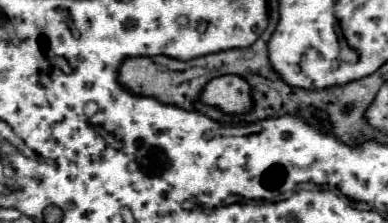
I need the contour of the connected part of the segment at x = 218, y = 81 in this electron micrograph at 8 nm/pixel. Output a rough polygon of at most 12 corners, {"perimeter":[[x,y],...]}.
{"perimeter":[[239,75],[205,83],[199,101],[223,113],[251,113],[249,83]]}

